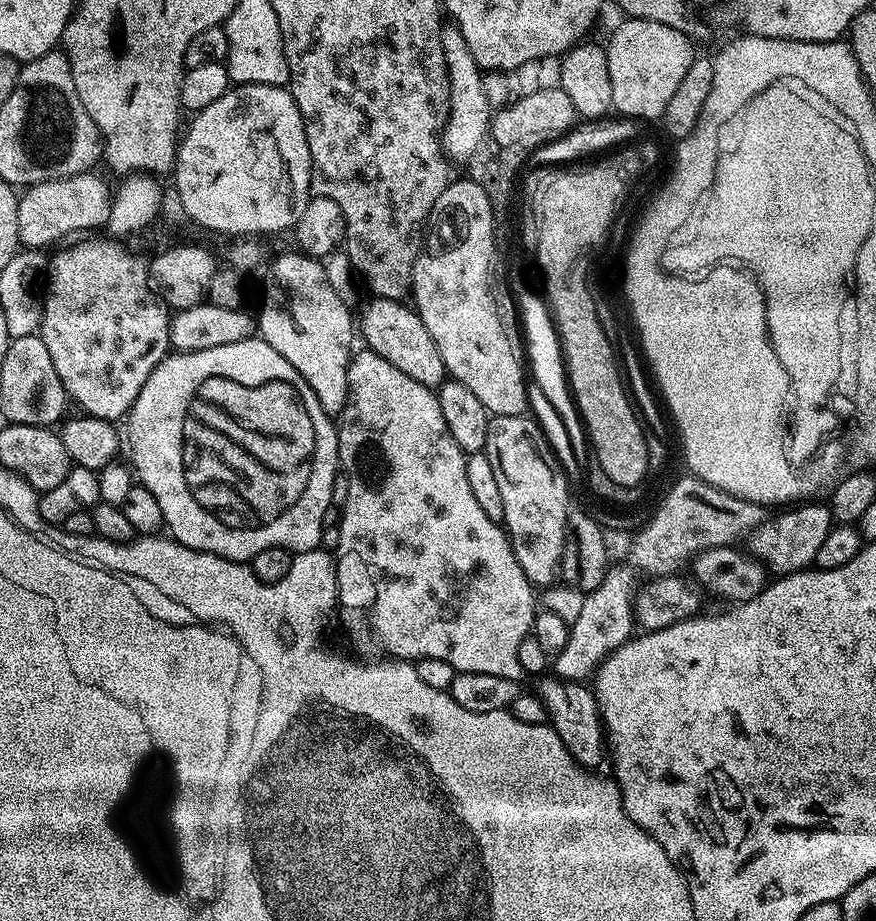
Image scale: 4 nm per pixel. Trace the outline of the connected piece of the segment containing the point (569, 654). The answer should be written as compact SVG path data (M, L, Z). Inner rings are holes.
M609 567L606 578L602 578L602 586L585 595L585 602L578 618L569 627L569 638L566 646L554 656L555 675L567 682L584 682L596 672L602 661L612 652L623 646L627 640L633 639L636 624L634 601L637 598L638 585L628 568Z

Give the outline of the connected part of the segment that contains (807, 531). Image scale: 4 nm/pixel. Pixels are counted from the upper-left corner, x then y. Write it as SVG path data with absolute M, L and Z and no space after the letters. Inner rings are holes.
M800 502L787 510L779 511L782 513L773 520L771 517L756 528L754 555L756 559L763 560L773 573L803 572L815 565L818 549L822 547L822 541L826 539L826 534L830 534L834 521L832 509L827 503L808 503L812 502Z

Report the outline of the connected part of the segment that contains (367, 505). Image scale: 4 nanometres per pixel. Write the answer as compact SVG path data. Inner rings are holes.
M361 350L360 353L357 351L348 364L348 400L338 415L336 433L338 434L340 466L346 480L348 476L348 489L345 492L343 489L342 492L344 513L340 516L338 543L348 546L350 540L356 540L356 536L364 536L364 532L370 532L370 536L368 536L370 540L394 536L398 544L400 542L408 544L406 550L410 546L416 546L416 550L428 554L428 558L430 558L428 568L432 574L436 574L436 576L432 576L432 582L436 584L434 590L422 590L422 600L406 600L406 604L402 604L402 600L400 600L400 604L398 604L400 612L394 612L394 614L388 612L388 620L384 618L384 624L378 624L378 626L384 626L380 630L379 638L376 639L379 646L386 648L391 657L405 662L438 658L442 662L450 662L450 666L454 666L456 673L494 674L519 681L522 673L518 662L518 646L522 646L522 642L533 631L533 624L538 613L538 596L532 593L535 592L534 585L528 581L526 574L522 574L522 566L518 566L518 558L514 558L514 550L511 542L508 541L507 531L490 518L486 518L486 514L478 506L478 501L474 499L474 494L470 491L466 479L468 456L460 449L458 442L454 442L454 438L450 438L450 430L446 430L446 418L442 418L442 406L438 406L435 391L422 386L422 382L414 382L414 378L402 374L402 370L398 370L398 366L390 366L390 362L386 362L386 358L382 358L382 354L374 354L367 350Z

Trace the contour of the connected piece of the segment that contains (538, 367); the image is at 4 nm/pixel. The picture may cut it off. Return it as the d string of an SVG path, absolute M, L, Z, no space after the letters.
M524 288L520 292L520 312L524 315L524 332L528 335L528 356L532 359L530 376L532 380L540 376L540 381L535 384L542 388L551 405L561 415L574 452L580 452L580 456L590 456L590 445L584 431L584 421L581 420L580 414L576 410L576 401L572 398L568 381L566 380L560 384L560 368L564 364L556 364L556 350L560 347L558 337L552 340L552 334L556 331L556 326L552 323L547 303L539 295L537 296L528 288Z

